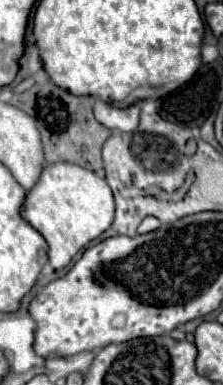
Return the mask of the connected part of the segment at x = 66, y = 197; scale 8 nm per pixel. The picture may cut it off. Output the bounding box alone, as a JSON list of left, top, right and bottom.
[22,162,114,270]

